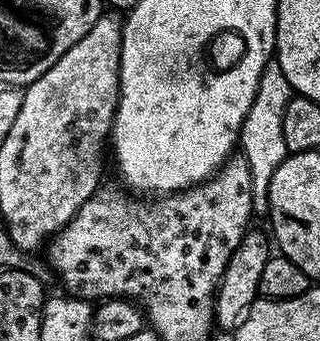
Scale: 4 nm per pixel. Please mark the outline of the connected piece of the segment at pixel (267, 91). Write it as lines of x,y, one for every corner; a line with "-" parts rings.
271,60
260,76
260,84
256,88
256,100
252,100
252,108
248,108
248,116
244,116
240,154
245,158
252,172
252,204
258,216
269,215
268,184
272,184
272,176
280,164
284,164
287,148
284,144
284,112
288,108
292,91
288,84
288,76
284,76
284,68
276,60

